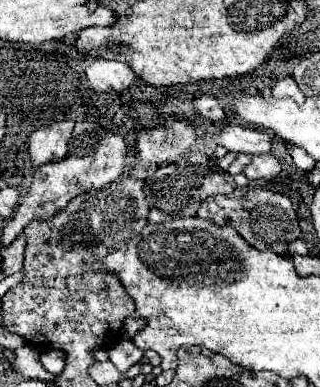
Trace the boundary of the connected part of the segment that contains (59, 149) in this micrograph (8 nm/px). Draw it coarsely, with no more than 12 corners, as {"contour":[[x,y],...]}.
{"contour":[[72,120],[36,128],[28,138],[32,166],[68,154]]}

